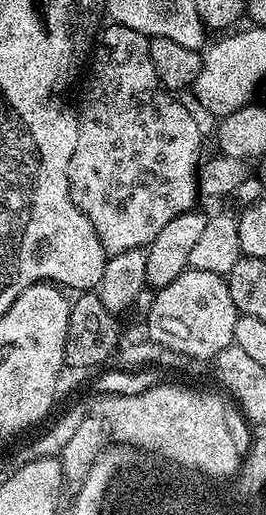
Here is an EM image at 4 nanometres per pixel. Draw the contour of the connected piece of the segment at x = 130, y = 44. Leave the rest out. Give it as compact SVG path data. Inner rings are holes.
M109 24L109 27L98 36L97 47L93 50L93 63L90 64L89 71L85 74L85 83L82 84L81 90L81 110L79 109L77 114L77 143L69 165L71 200L75 204L75 208L79 208L79 212L83 216L87 216L91 228L95 228L95 236L101 241L106 255L147 248L151 244L151 240L155 240L155 236L159 236L159 232L170 220L175 220L175 216L185 214L198 205L197 171L203 158L201 155L201 130L197 127L192 112L183 103L176 102L173 99L176 97L162 86L159 76L155 72L155 64L151 64L149 39L145 35L135 32L135 28Z

